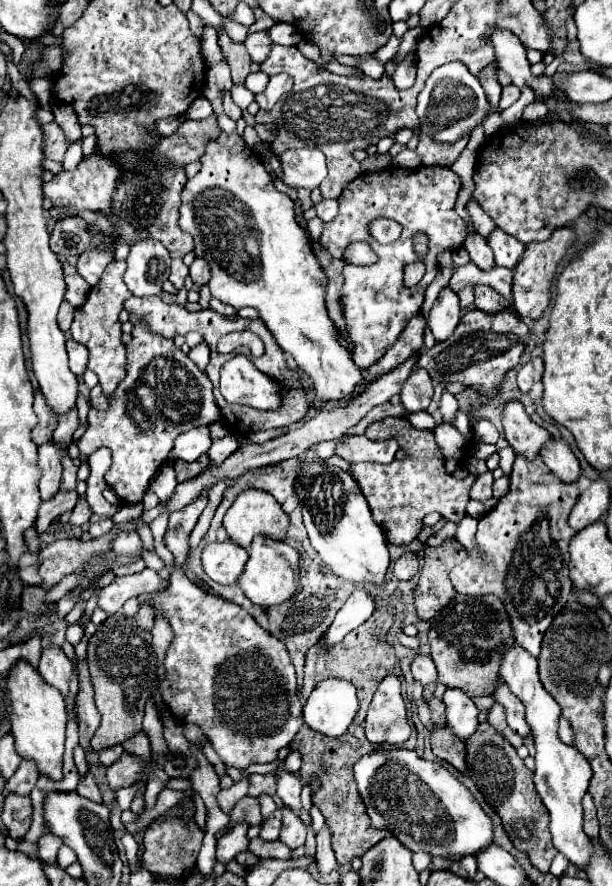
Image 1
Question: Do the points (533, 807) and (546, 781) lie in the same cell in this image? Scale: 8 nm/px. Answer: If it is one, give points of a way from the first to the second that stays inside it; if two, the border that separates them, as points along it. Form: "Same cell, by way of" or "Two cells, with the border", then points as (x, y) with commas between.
Two cells, with the border (534, 772), (534, 784), (537, 793), (541, 796), (545, 807), (548, 809), (550, 815), (550, 836), (552, 836), (554, 848), (557, 848), (558, 852)

